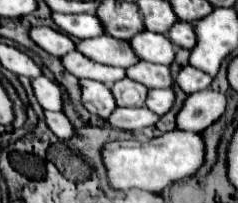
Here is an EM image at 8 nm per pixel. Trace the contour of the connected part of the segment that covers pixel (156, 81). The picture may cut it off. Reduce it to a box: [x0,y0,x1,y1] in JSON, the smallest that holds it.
[127,61,171,89]

